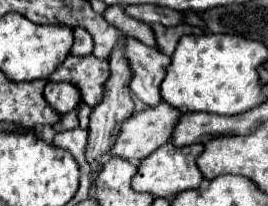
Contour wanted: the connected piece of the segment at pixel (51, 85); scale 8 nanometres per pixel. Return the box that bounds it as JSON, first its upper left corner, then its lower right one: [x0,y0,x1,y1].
[44,82,80,114]

